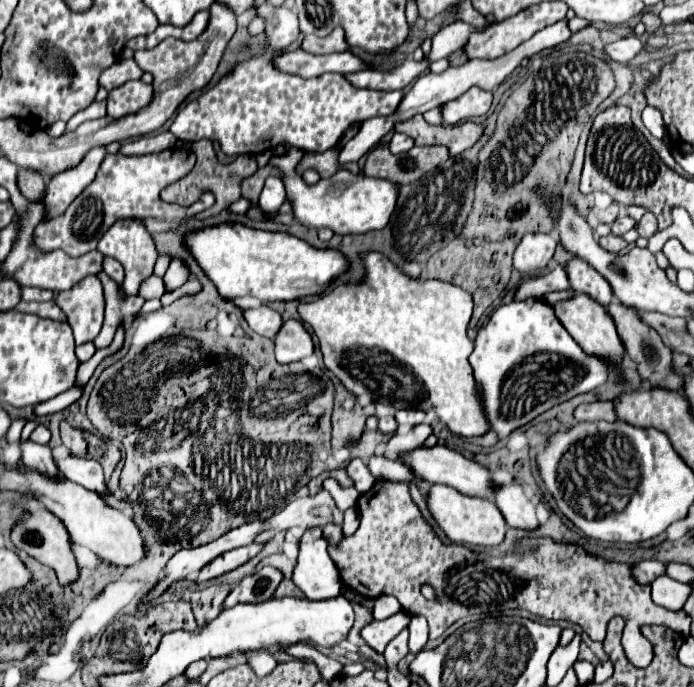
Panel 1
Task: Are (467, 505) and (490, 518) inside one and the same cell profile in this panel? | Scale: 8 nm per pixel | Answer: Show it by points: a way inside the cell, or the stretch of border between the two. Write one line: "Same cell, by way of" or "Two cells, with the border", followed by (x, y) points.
Same cell, by way of (480, 508)

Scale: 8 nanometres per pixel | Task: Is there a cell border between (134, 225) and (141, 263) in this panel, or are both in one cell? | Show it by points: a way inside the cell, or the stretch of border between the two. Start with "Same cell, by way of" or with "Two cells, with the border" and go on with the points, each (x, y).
Same cell, by way of (137, 244)

